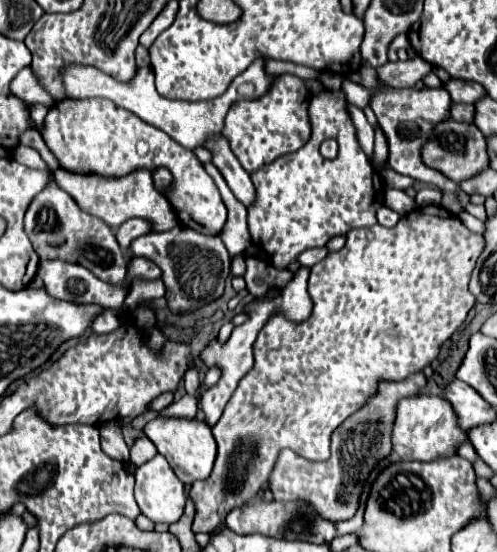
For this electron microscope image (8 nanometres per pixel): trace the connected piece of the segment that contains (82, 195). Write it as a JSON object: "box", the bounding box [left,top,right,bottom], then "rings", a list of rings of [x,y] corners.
{"box":[54,169,177,231],"rings":[[[58,169],[54,171],[54,176],[59,187],[67,191],[85,213],[91,213],[93,217],[103,219],[111,227],[117,227],[131,217],[153,217],[153,221],[157,221],[155,231],[167,231],[175,227],[177,223],[169,201],[165,201],[161,193],[157,193],[157,189],[153,187],[152,173],[146,169],[135,169],[123,177],[75,175],[75,173]]]}

